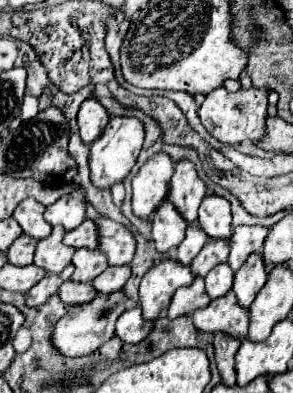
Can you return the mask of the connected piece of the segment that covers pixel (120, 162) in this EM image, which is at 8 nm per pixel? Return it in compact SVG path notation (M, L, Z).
M113 116L109 124L103 128L99 138L91 146L89 166L91 166L91 182L97 188L111 188L115 182L123 180L133 168L145 138L145 126L135 116Z

